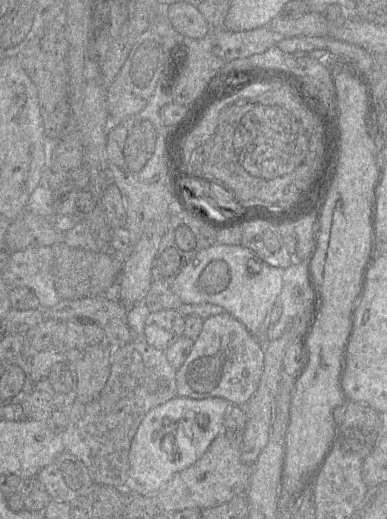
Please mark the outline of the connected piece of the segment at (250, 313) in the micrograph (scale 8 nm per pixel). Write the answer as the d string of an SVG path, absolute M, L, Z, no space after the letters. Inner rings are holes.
M215 243L200 250L187 263L170 289L183 304L211 303L221 306L259 340L259 329L283 288L282 270L260 260L242 245ZM249 260L256 261L254 268L248 266Z

